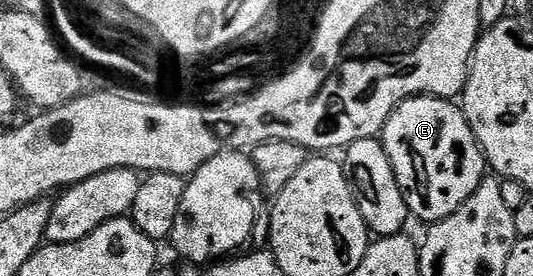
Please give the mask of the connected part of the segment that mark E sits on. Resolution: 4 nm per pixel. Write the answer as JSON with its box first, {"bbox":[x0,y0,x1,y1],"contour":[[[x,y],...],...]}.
{"bbox":[380,95,488,225],"contour":[[[416,95],[403,99],[391,110],[388,121],[382,127],[380,142],[392,161],[406,208],[415,220],[423,219],[426,225],[439,223],[444,217],[456,213],[456,209],[460,209],[460,205],[464,205],[464,201],[476,193],[488,171],[486,157],[468,125],[466,114],[457,102],[446,97]]]}

